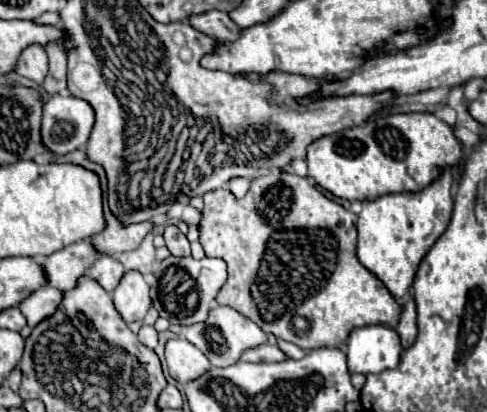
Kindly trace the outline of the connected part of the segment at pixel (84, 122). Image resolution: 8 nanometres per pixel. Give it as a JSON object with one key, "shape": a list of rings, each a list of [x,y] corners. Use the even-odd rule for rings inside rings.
{"shape":[[[53,95],[43,105],[43,145],[55,155],[65,155],[75,149],[81,149],[89,139],[93,123],[95,113],[87,101],[71,95]]]}

